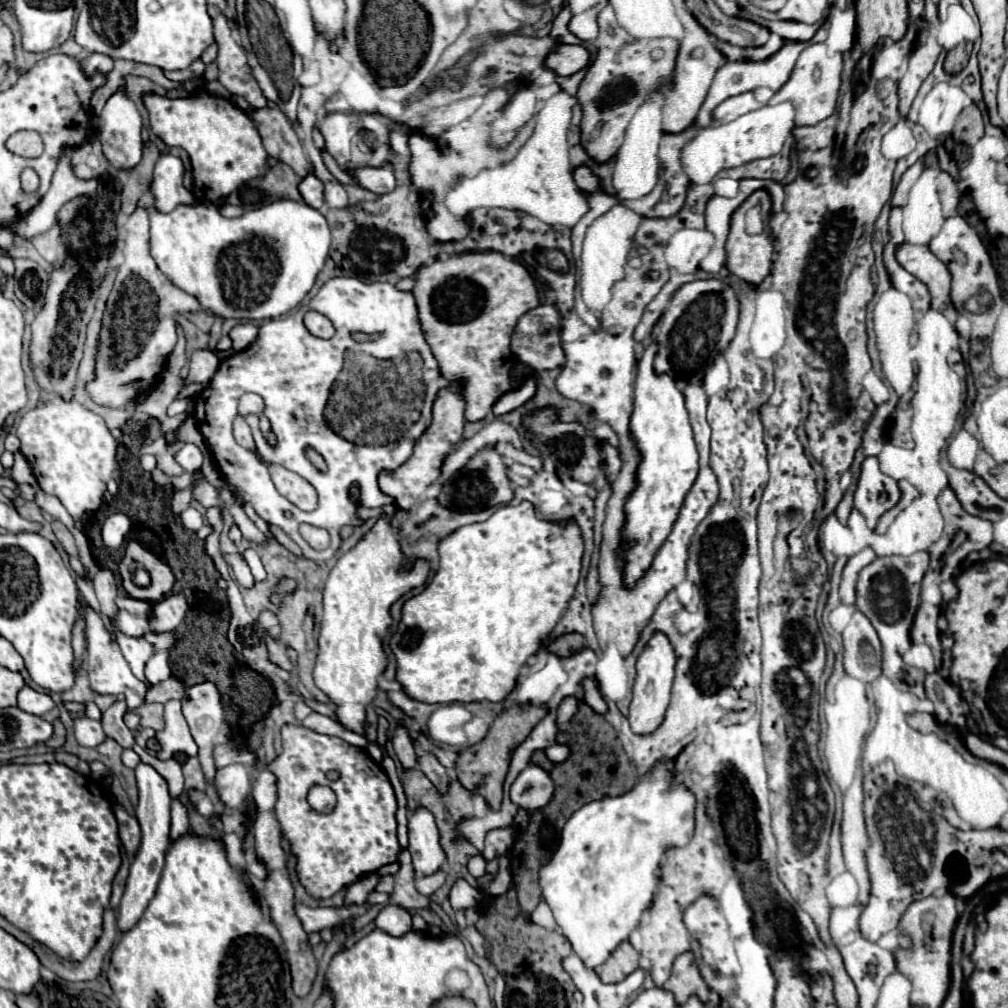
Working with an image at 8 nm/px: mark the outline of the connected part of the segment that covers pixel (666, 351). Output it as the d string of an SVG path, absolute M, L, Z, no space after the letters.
M717 279L685 283L673 293L655 327L655 341L659 345L655 355L655 373L673 375L677 381L691 381L697 371L703 373L715 355L725 351L733 339L737 313L735 291L729 285Z

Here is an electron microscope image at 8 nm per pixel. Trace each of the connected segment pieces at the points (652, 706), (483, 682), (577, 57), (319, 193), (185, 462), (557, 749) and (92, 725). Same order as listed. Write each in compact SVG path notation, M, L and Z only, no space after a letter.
M655 633L637 659L637 679L633 687L633 699L629 705L629 723L635 735L651 735L663 723L665 711L669 707L673 667L675 667L675 653L671 643L663 633Z
M527 501L519 503L517 507L501 505L487 521L461 527L455 533L451 533L447 539L443 539L439 543L439 557L441 557L439 569L433 575L433 579L429 581L429 585L419 595L415 595L403 603L401 621L397 625L397 631L389 639L389 649L397 661L395 679L401 683L407 697L421 701L421 703L455 703L455 701L459 701L459 703L473 703L473 701L499 703L513 691L519 669L539 649L541 641L553 631L553 627L563 617L563 613L575 593L575 587L579 581L579 571L581 571L581 557L583 557L583 541L581 541L579 529L575 523L561 525L561 523L549 523L549 521L537 519L533 505Z
M555 45L545 59L545 67L557 75L573 75L589 63L589 53L581 45Z
M309 173L301 183L299 183L299 191L305 199L307 205L319 209L323 205L323 183L313 175Z
M185 443L179 451L177 451L177 461L179 461L179 465L185 469L185 471L197 471L197 469L201 469L201 465L203 465L203 451L197 447L197 445L193 445L193 443Z
M555 743L555 745L551 745L551 747L545 749L545 755L547 755L549 761L553 761L553 763L561 763L561 761L567 759L569 749L567 749L565 745L557 745L557 743Z
M83 717L83 719L75 719L75 739L79 741L79 745L83 747L97 747L101 745L107 737L103 733L101 721Z

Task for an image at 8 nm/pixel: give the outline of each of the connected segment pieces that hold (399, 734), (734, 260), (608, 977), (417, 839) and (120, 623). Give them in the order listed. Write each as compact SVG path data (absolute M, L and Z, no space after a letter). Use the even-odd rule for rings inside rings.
M397 727L391 741L393 741L393 749L395 749L401 765L405 769L415 769L417 767L417 755L415 755L415 747L413 747L409 735L407 735L407 729Z
M755 191L731 217L731 233L727 239L727 269L731 275L737 275L741 281L749 285L761 285L765 277L771 273L771 257L773 257L773 239L769 235L769 217L771 217L771 199L765 191ZM753 207L761 209L761 217L765 223L765 231L761 235L749 235L745 231L745 213Z
M623 941L611 953L611 957L601 965L601 969L599 969L601 981L603 983L623 981L623 977L631 975L639 967L639 959L641 959L641 955L633 949L633 945L629 941Z
M419 809L409 817L409 853L413 857L415 877L429 877L443 869L447 855L441 847L439 829L427 809Z
M119 611L117 615L117 627L119 631L123 631L125 635L145 635L151 627L149 627L149 619L143 617L133 617L127 611Z

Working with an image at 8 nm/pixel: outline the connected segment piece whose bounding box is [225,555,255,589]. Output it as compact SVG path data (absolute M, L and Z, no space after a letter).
M225 555L225 561L233 567L235 573L235 581L243 587L243 589L251 589L255 585L255 577L251 575L249 565L245 563L245 559L241 555Z

